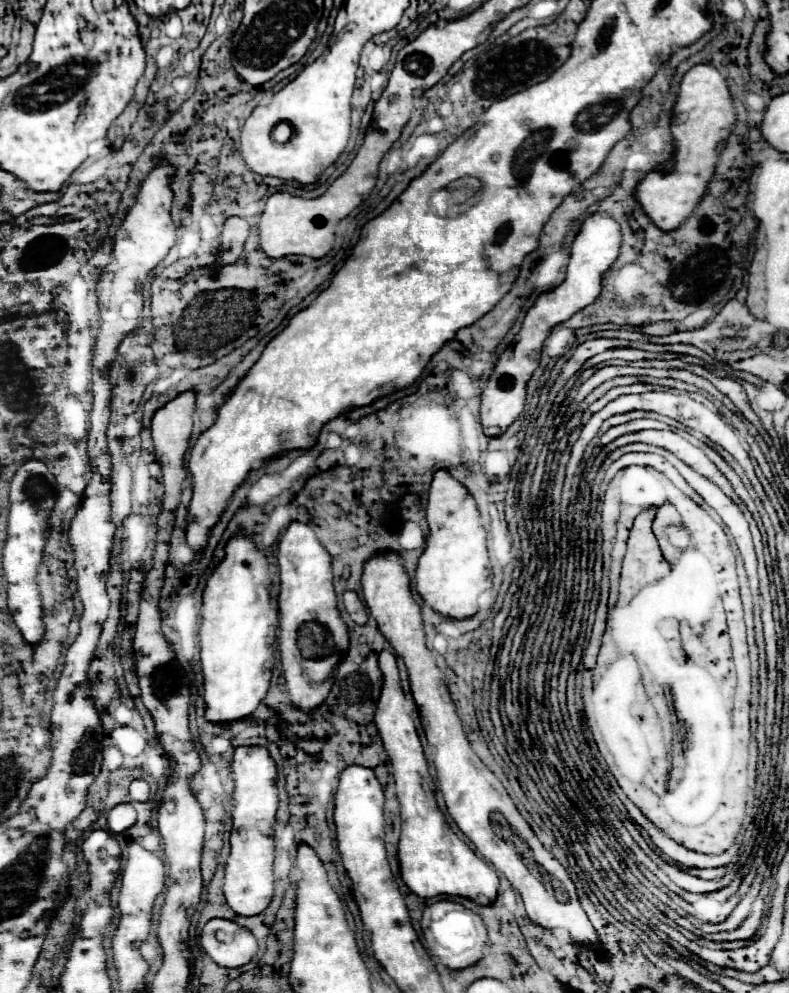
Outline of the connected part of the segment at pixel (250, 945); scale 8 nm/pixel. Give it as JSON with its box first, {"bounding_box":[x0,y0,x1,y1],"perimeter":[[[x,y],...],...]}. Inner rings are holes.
{"bounding_box":[200,918,258,968],"perimeter":[[[214,918],[202,928],[200,944],[206,950],[206,954],[218,966],[224,968],[238,968],[248,964],[258,950],[252,932],[238,926],[236,922],[222,918]],[[218,934],[222,934],[222,938]]]}

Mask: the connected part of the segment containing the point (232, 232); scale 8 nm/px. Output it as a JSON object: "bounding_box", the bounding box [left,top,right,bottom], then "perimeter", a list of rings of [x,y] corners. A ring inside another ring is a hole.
{"bounding_box":[214,216,250,270],"perimeter":[[[230,216],[224,222],[224,230],[222,230],[222,242],[216,254],[216,262],[214,262],[214,270],[220,270],[228,264],[234,264],[242,250],[244,250],[244,242],[250,234],[250,226],[244,218],[238,216]]]}

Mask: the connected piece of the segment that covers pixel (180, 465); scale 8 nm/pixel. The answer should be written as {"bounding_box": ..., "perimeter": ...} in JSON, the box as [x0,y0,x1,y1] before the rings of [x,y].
{"bounding_box":[152,392,194,532],"perimeter":[[[184,392],[176,396],[172,402],[168,402],[164,408],[160,408],[152,418],[152,438],[154,438],[154,454],[158,458],[158,464],[162,466],[162,480],[164,480],[164,500],[162,500],[162,512],[158,516],[158,532],[172,532],[174,526],[174,510],[180,504],[180,492],[182,482],[186,478],[184,470],[184,454],[190,446],[190,434],[192,434],[192,414],[194,414],[194,392]]]}

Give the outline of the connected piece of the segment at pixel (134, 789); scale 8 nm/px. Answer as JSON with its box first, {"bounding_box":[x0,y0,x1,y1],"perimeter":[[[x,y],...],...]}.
{"bounding_box":[129,780,150,802],"perimeter":[[[134,780],[129,786],[129,796],[132,796],[132,800],[146,802],[148,796],[150,796],[148,782],[146,780]]]}

